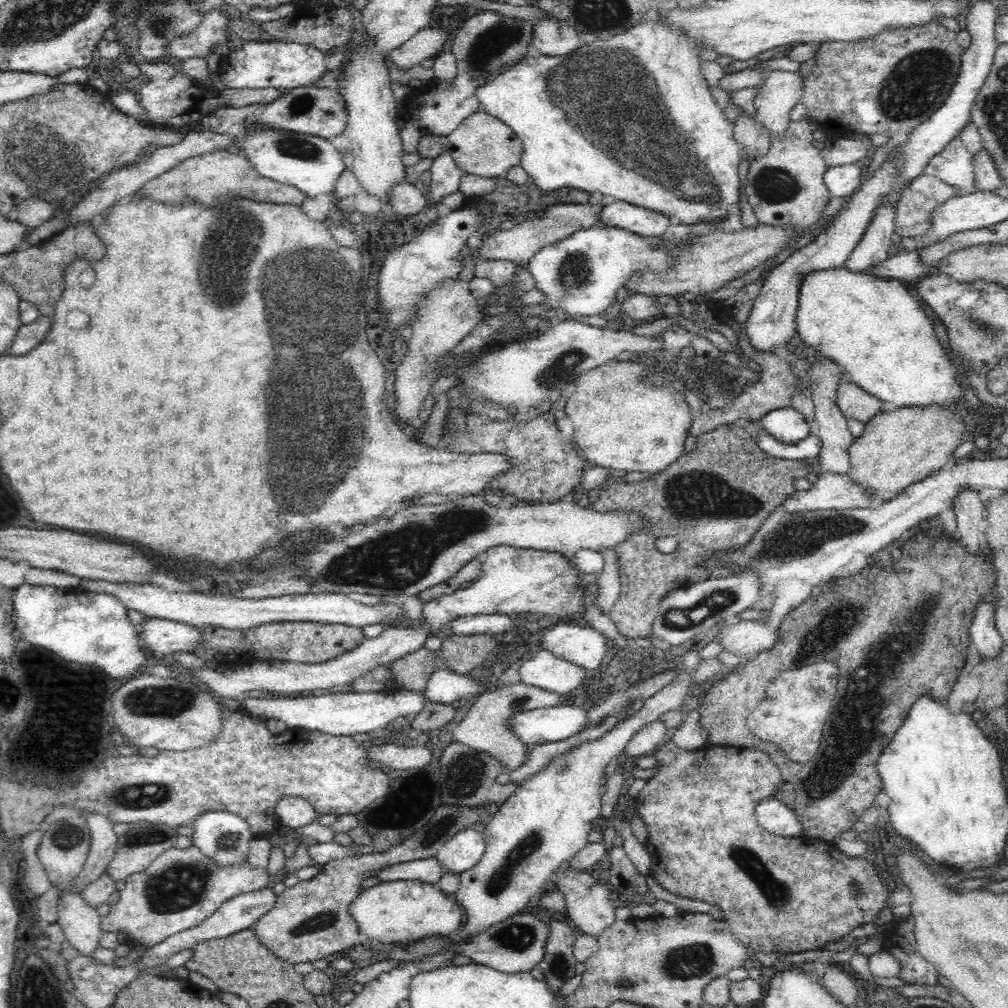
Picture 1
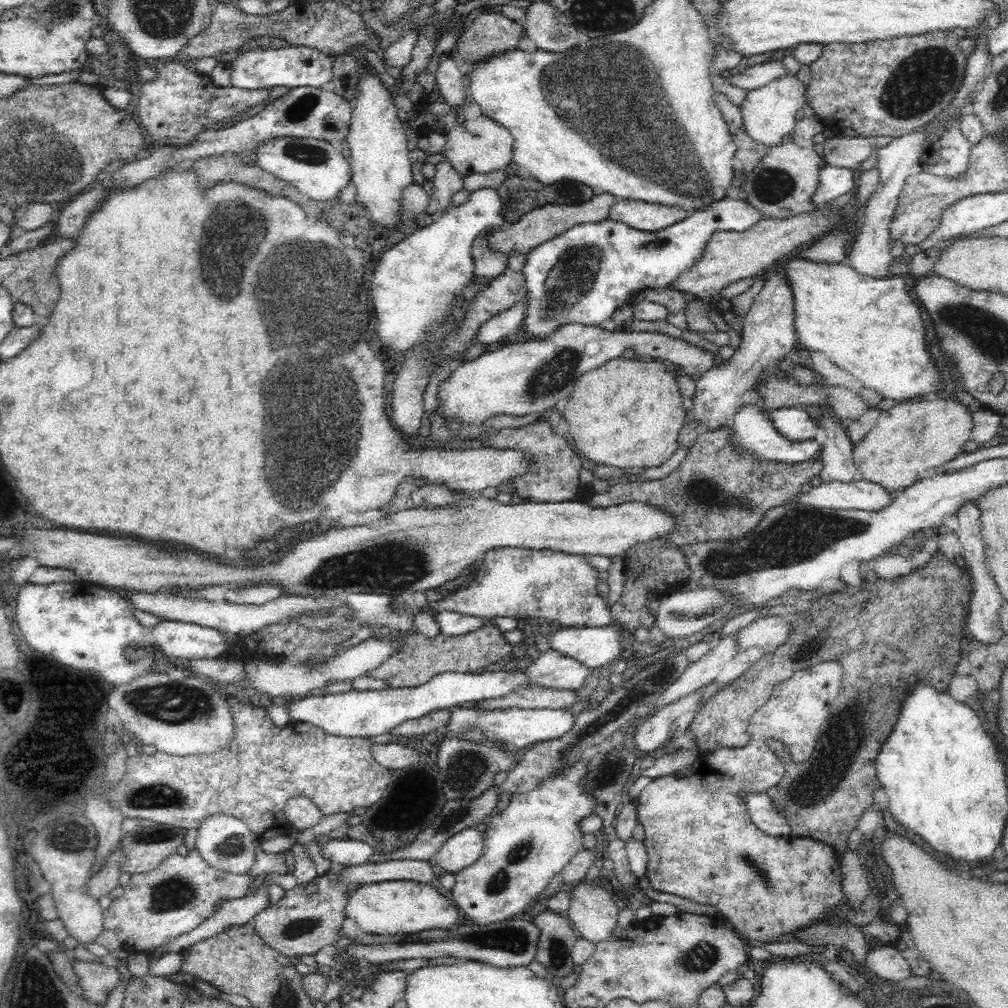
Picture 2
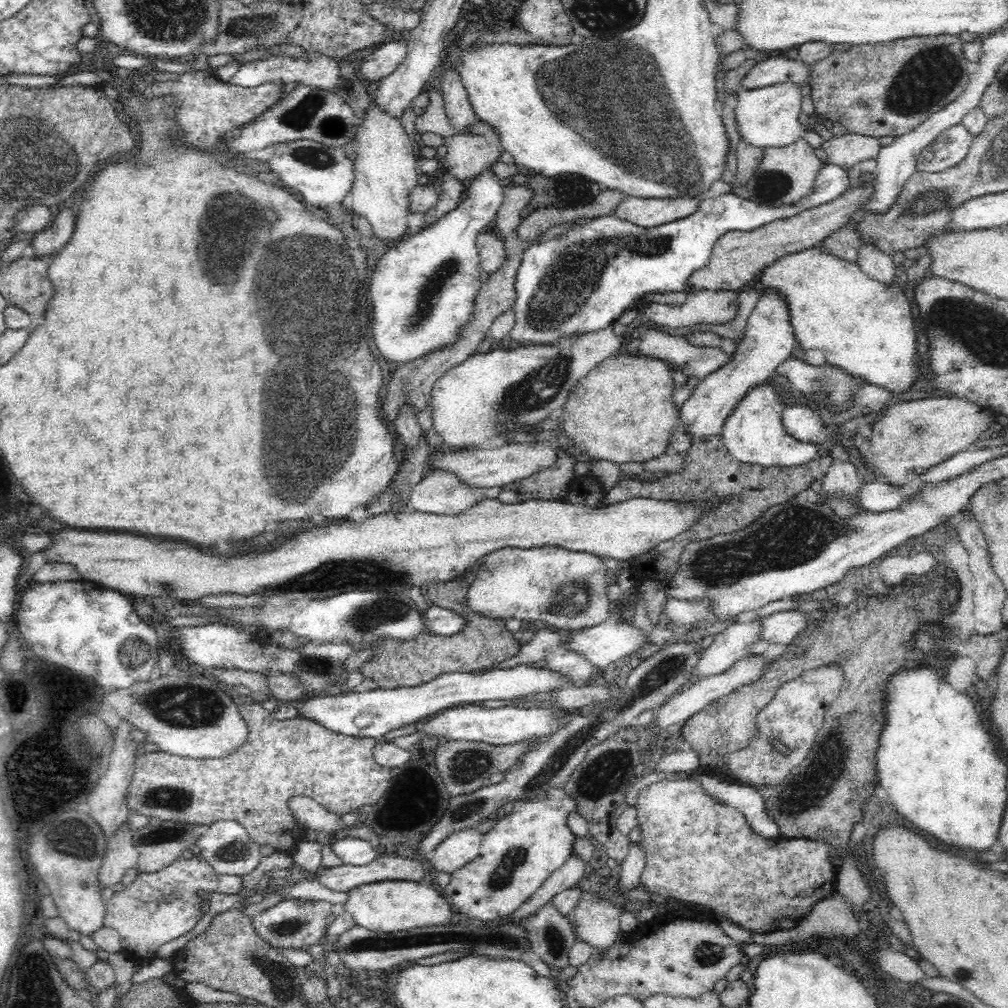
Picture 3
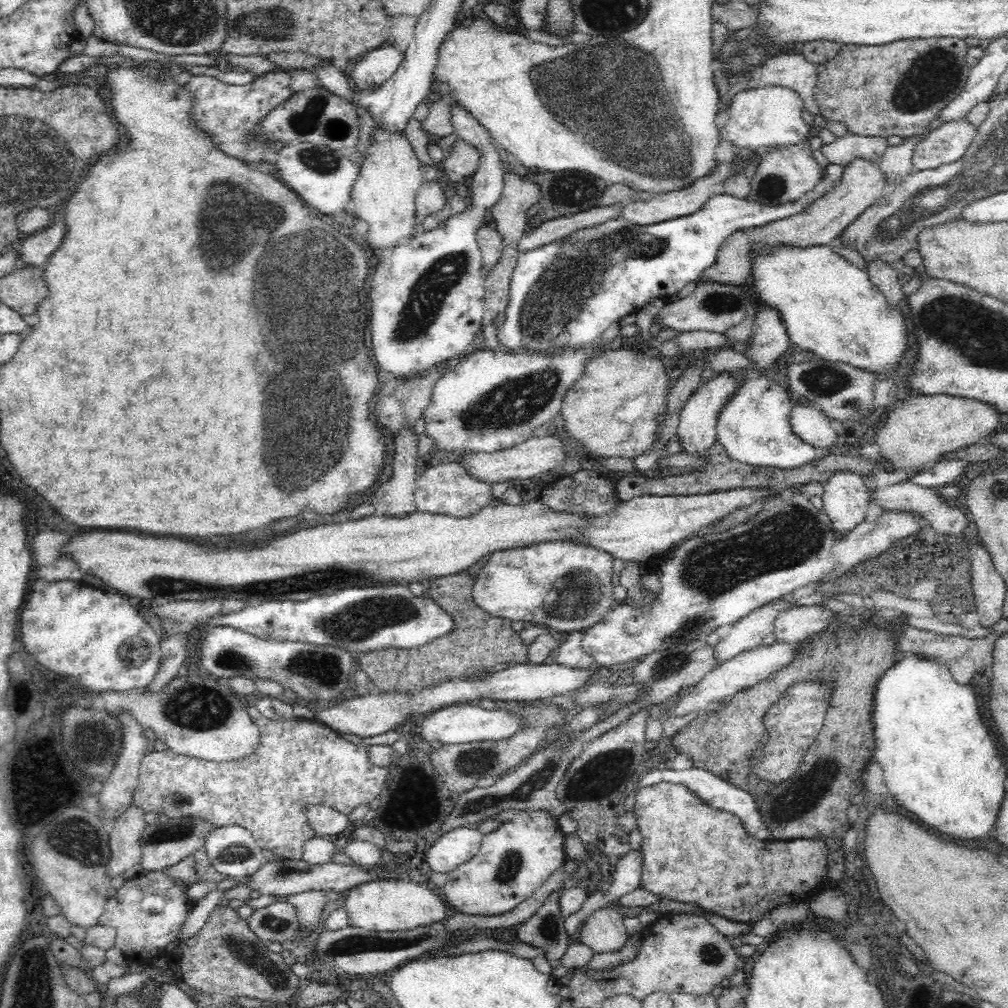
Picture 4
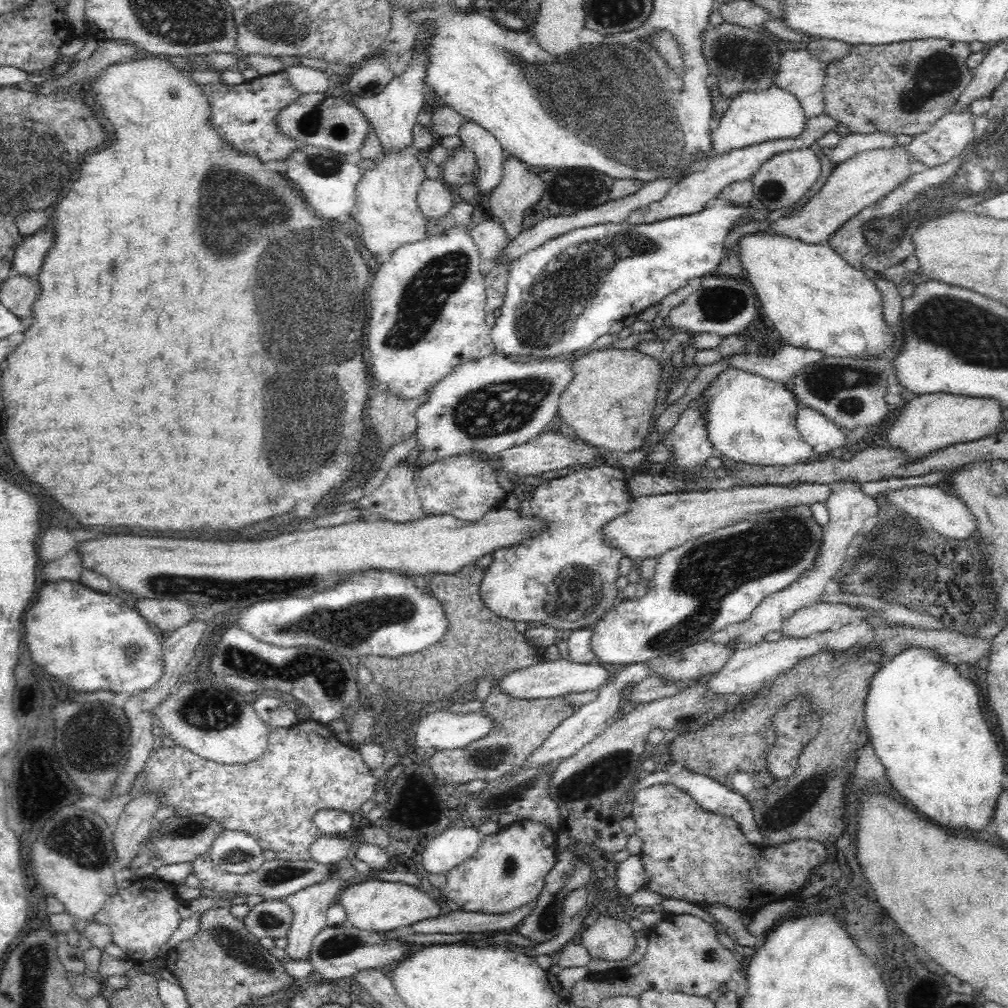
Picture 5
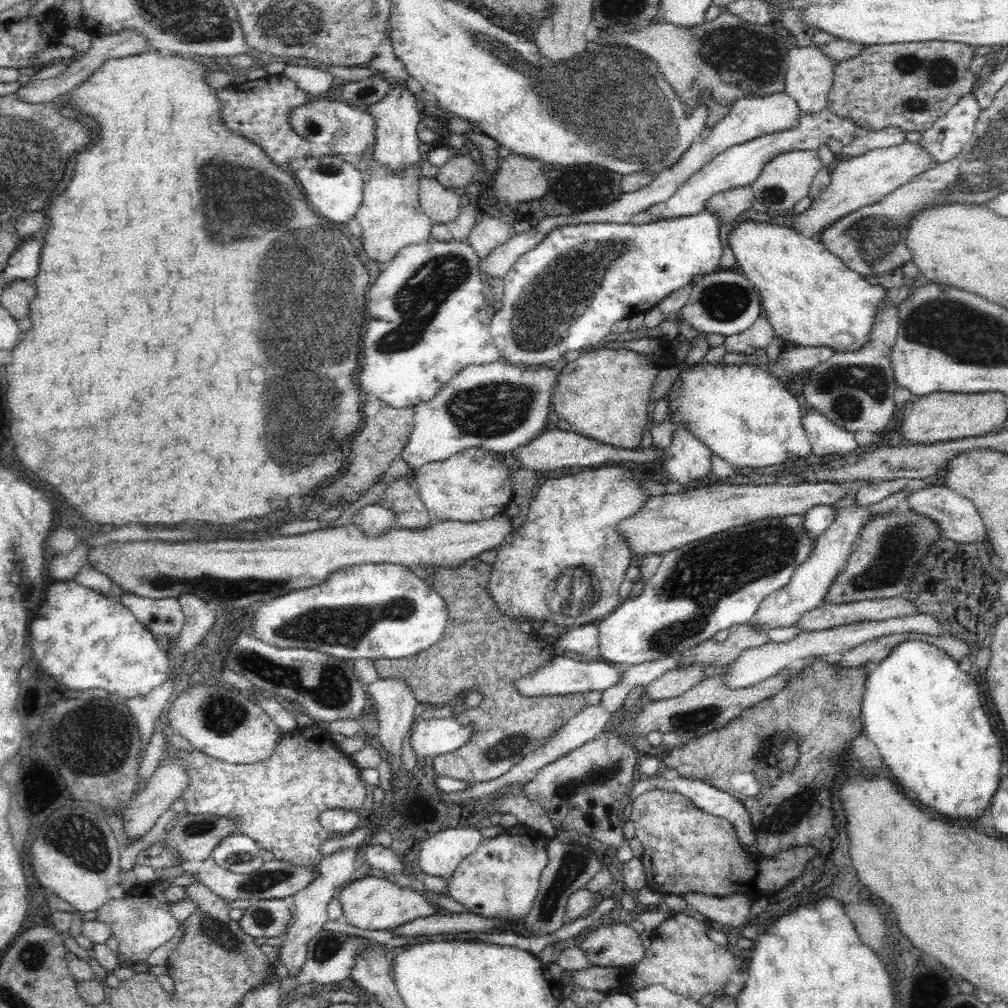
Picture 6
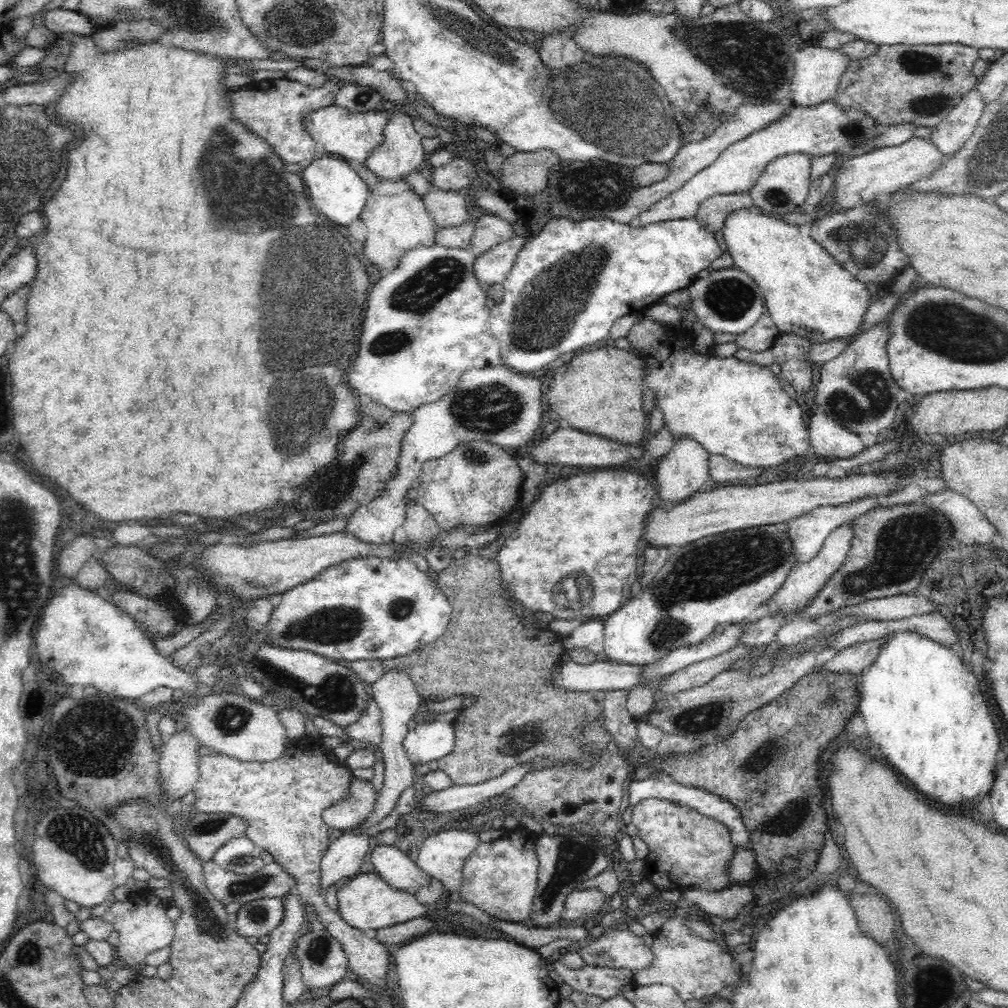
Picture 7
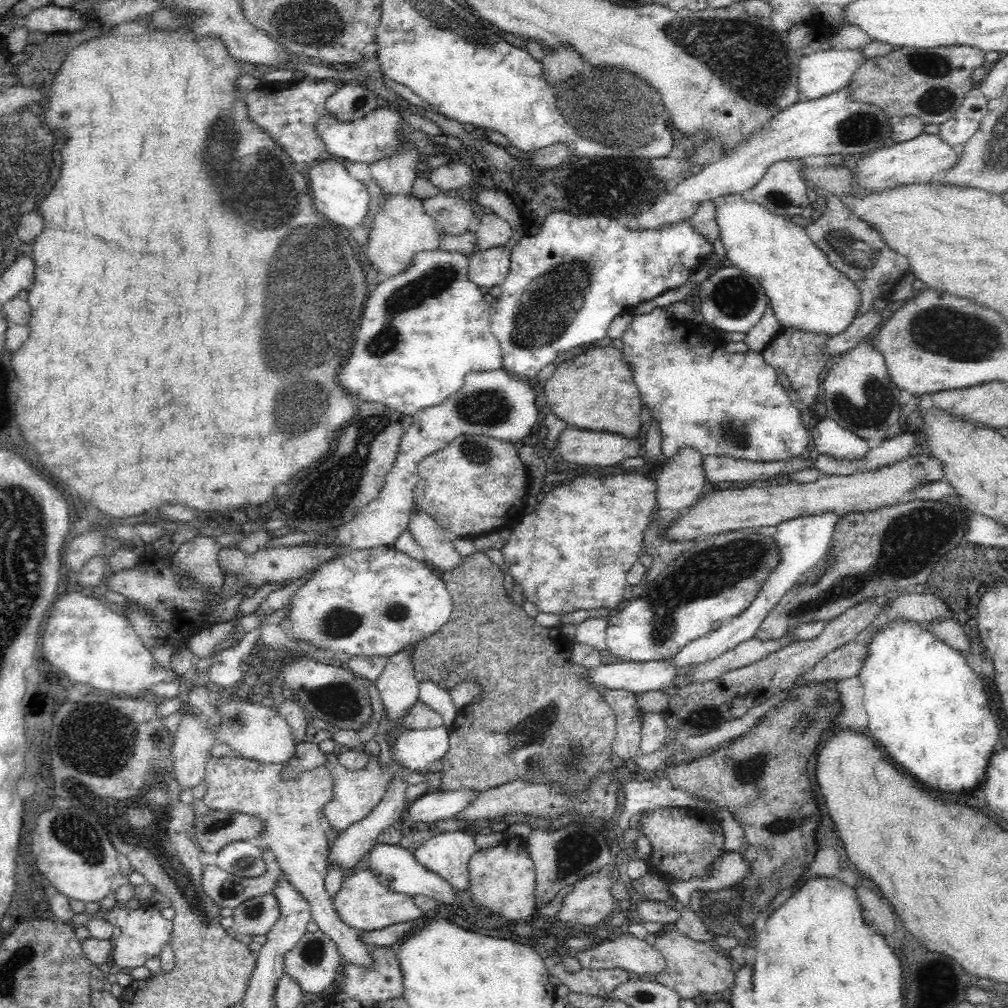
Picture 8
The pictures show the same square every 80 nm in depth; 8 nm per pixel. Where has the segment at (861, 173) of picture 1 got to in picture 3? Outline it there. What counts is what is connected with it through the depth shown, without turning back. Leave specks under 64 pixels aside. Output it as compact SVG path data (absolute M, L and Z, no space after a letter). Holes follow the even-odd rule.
M828 162L824 163L823 167L819 170L816 180L813 182L814 188L806 194L805 197L800 198L798 202L790 205L782 206L758 206L756 202L752 199L742 199L740 196L736 195L734 192L725 193L720 196L715 196L714 198L706 198L699 204L698 208L694 211L694 214L680 218L674 222L666 222L660 226L654 226L651 228L642 228L641 226L632 224L626 220L616 217L613 213L603 217L596 217L592 219L589 223L583 224L579 227L574 227L564 234L561 234L558 238L549 240L548 242L543 242L542 244L534 244L528 246L524 249L522 260L518 270L516 270L516 276L514 276L514 287L515 287L515 297L514 304L512 304L512 311L514 316L514 325L511 330L507 333L506 338L510 341L512 347L514 346L532 346L532 345L549 345L550 343L557 343L561 338L569 337L570 335L583 335L595 333L599 330L604 330L611 326L613 322L618 321L618 318L632 310L635 306L642 300L642 298L650 294L662 294L665 292L676 293L682 291L688 291L687 280L690 278L691 274L694 274L695 270L701 269L702 266L709 261L711 257L711 252L713 251L713 246L715 242L723 234L730 231L740 231L746 232L749 230L756 230L758 227L764 226L766 223L774 222L776 219L785 219L793 217L794 215L800 214L809 208L818 206L818 204L824 204L824 202L830 202L834 198L838 198L844 190L848 189L848 171L844 170L841 166L837 164L830 164Z

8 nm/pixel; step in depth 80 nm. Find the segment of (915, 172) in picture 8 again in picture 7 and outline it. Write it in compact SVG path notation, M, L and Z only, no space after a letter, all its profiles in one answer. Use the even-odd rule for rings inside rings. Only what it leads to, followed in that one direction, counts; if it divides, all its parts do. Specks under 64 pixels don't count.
M916 136L897 146L874 149L874 152L865 151L864 156L852 155L852 160L845 157L846 164L836 176L834 200L842 208L854 208L874 200L884 200L888 194L926 178L949 158L952 156L942 155L942 151L932 145L929 138Z

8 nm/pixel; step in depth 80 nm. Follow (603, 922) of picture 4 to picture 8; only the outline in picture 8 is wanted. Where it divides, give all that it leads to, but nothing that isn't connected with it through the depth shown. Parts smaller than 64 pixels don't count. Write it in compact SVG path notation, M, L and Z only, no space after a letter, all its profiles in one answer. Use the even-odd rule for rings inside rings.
M627 933L626 936L620 936L616 940L604 940L604 944L594 944L594 948L585 948L575 952L581 969L584 970L606 970L620 968L633 976L660 975L664 971L664 958L662 953L655 947L649 945L643 939L634 937Z

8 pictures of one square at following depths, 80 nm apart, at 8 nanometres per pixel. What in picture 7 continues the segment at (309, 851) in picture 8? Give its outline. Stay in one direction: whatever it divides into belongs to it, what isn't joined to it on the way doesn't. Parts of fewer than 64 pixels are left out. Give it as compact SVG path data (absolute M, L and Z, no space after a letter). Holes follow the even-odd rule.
M312 738L292 742L281 757L270 762L243 764L225 754L202 752L197 764L199 779L194 794L199 812L225 812L246 820L249 827L245 835L262 852L272 854L282 869L294 878L296 894L312 907L312 913L323 928L342 945L350 970L358 979L384 987L388 962L392 959L388 954L393 953L393 949L344 922L340 913L328 906L321 892L321 860L331 843L327 837L331 828L324 822L323 812L346 797L346 790L351 786L350 772L338 768L332 752L328 752L320 740Z

